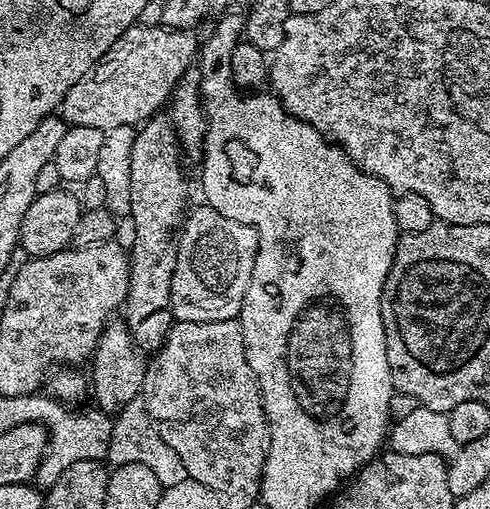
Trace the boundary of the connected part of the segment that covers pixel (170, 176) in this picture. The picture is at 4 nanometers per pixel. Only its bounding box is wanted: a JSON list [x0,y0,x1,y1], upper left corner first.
[125,117,187,353]

